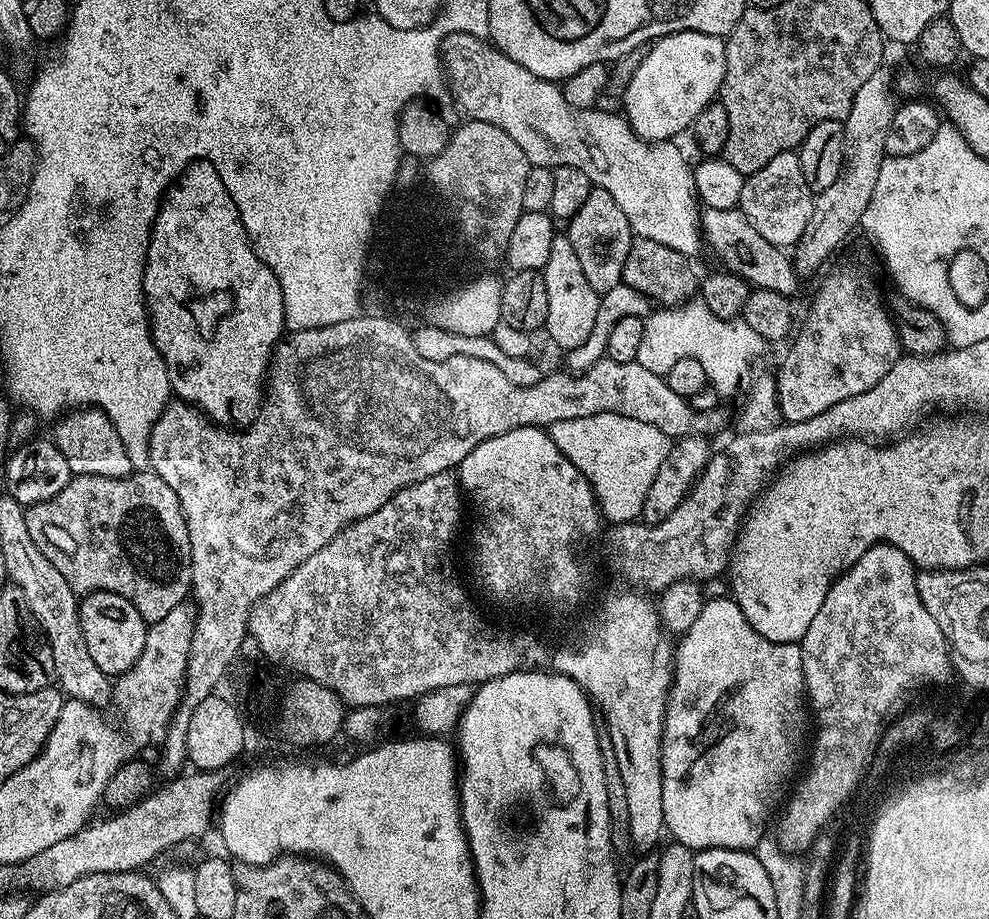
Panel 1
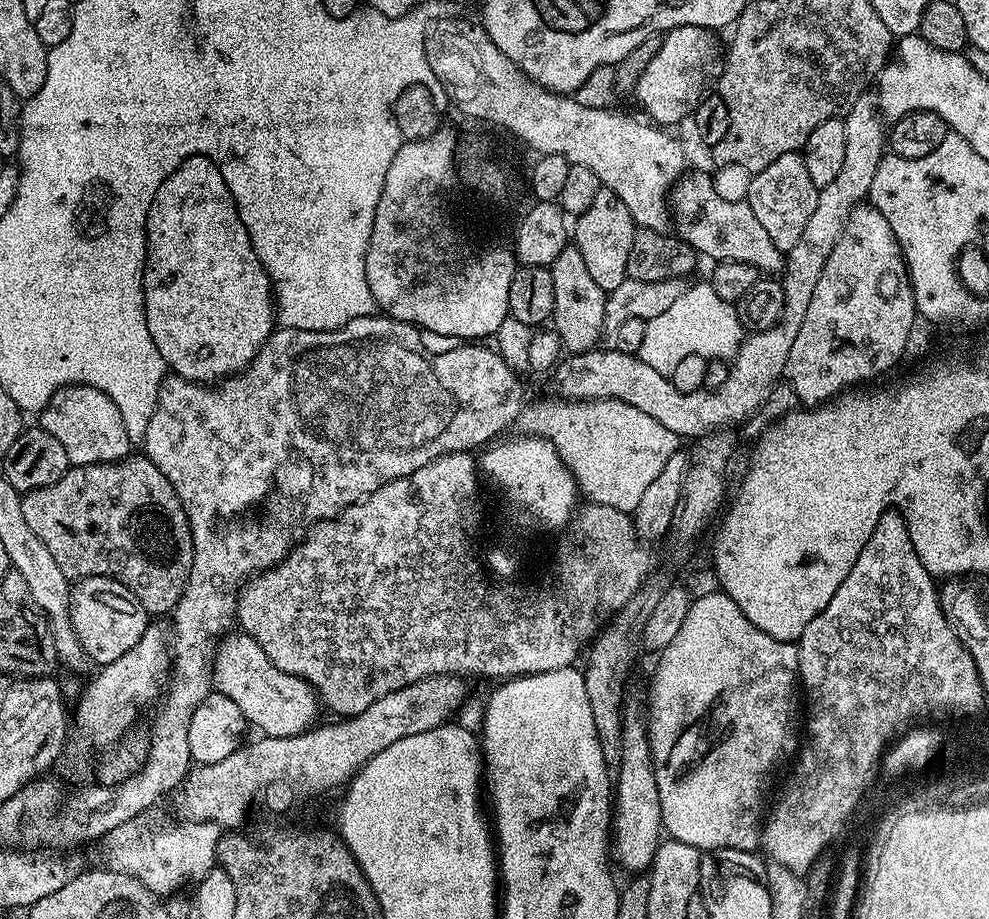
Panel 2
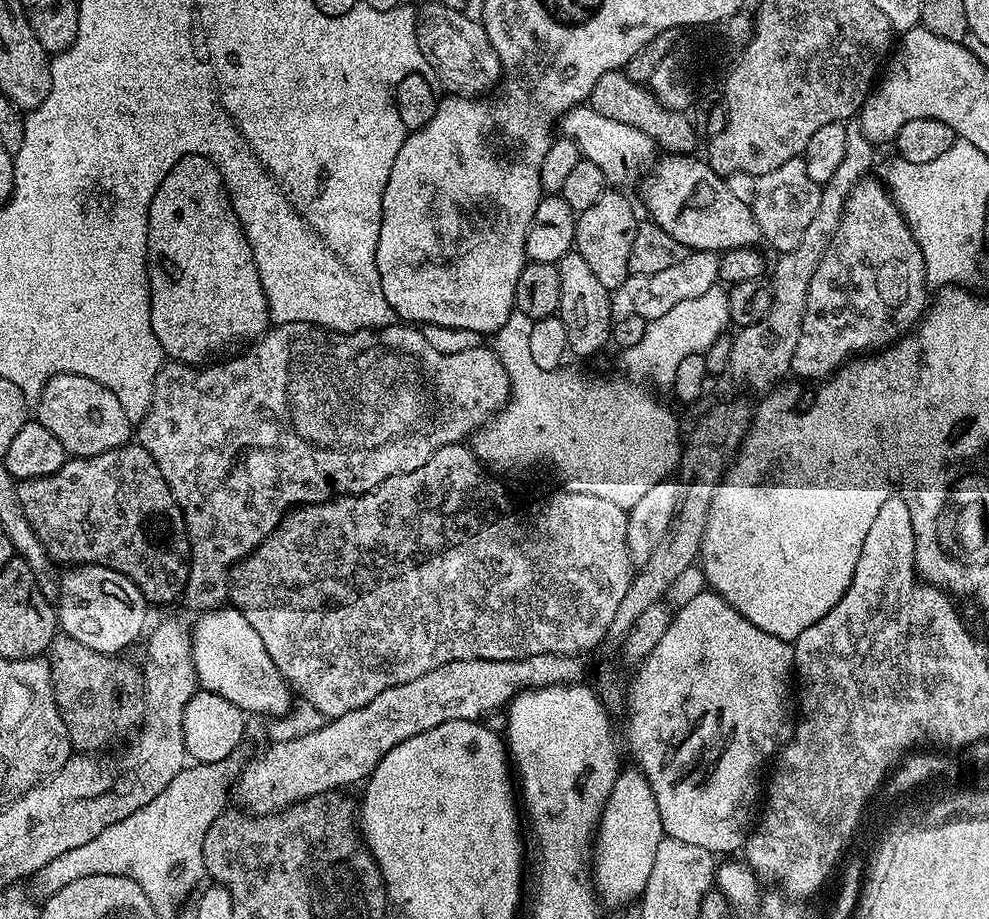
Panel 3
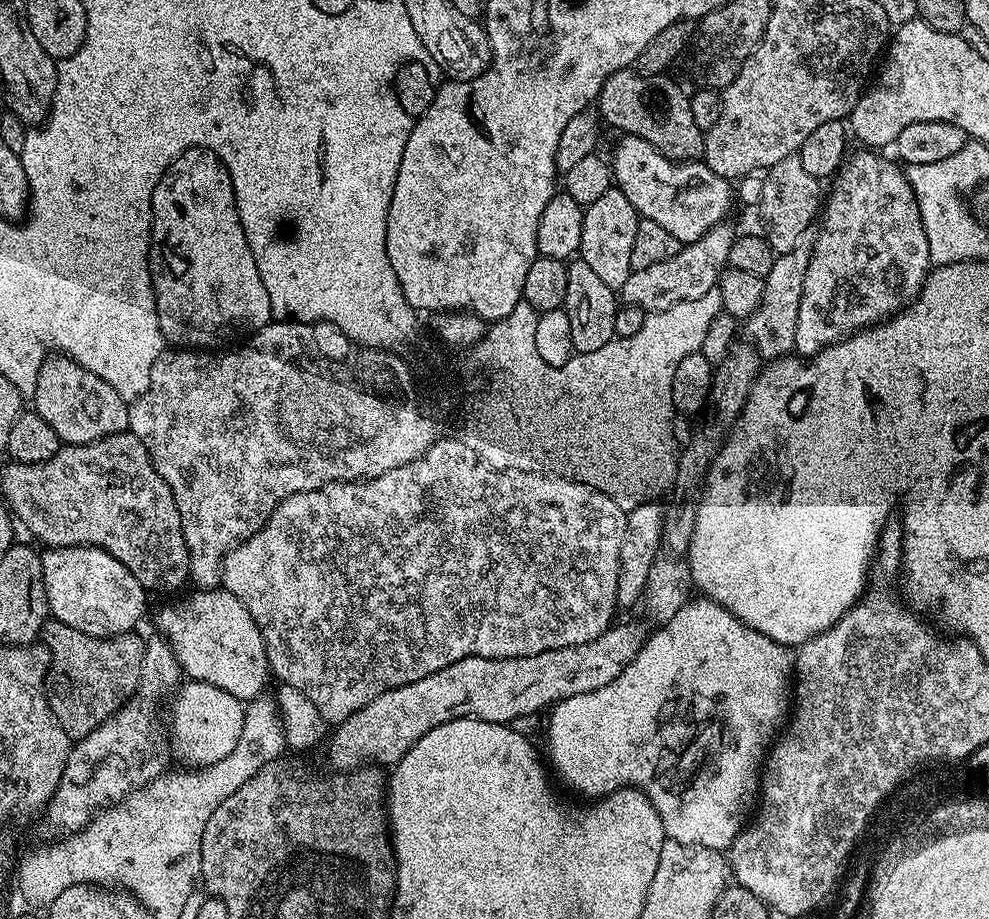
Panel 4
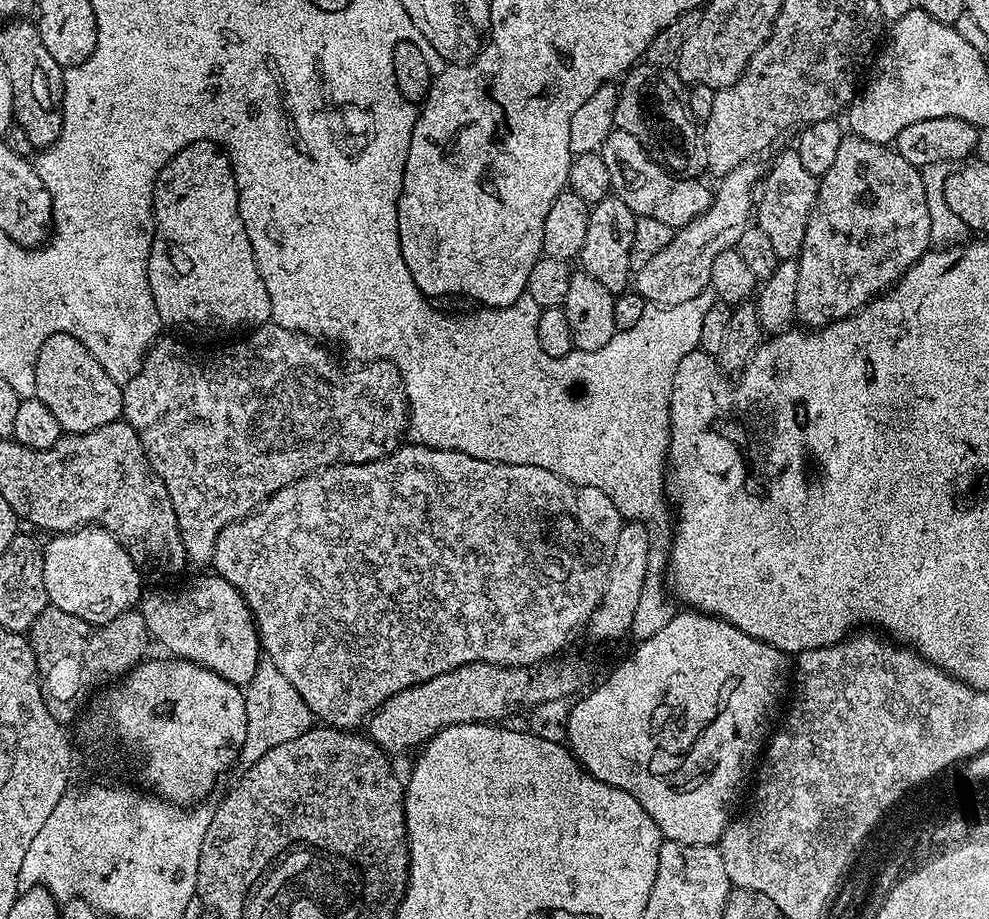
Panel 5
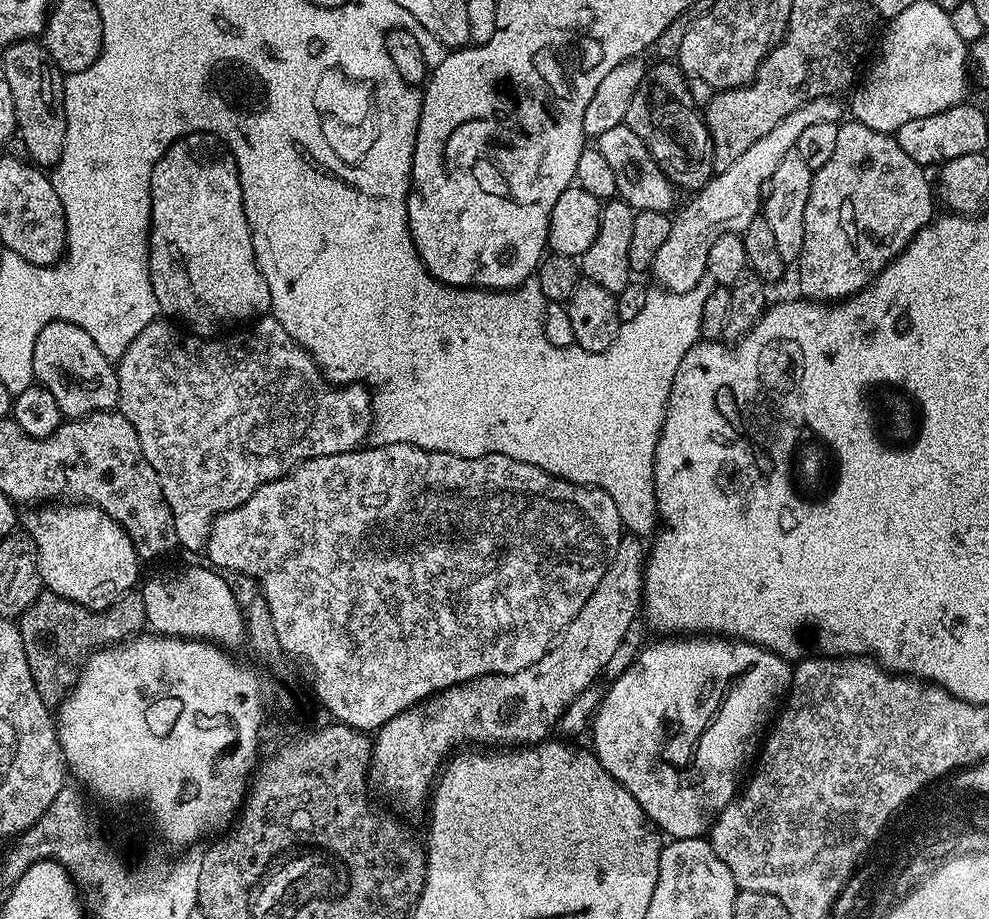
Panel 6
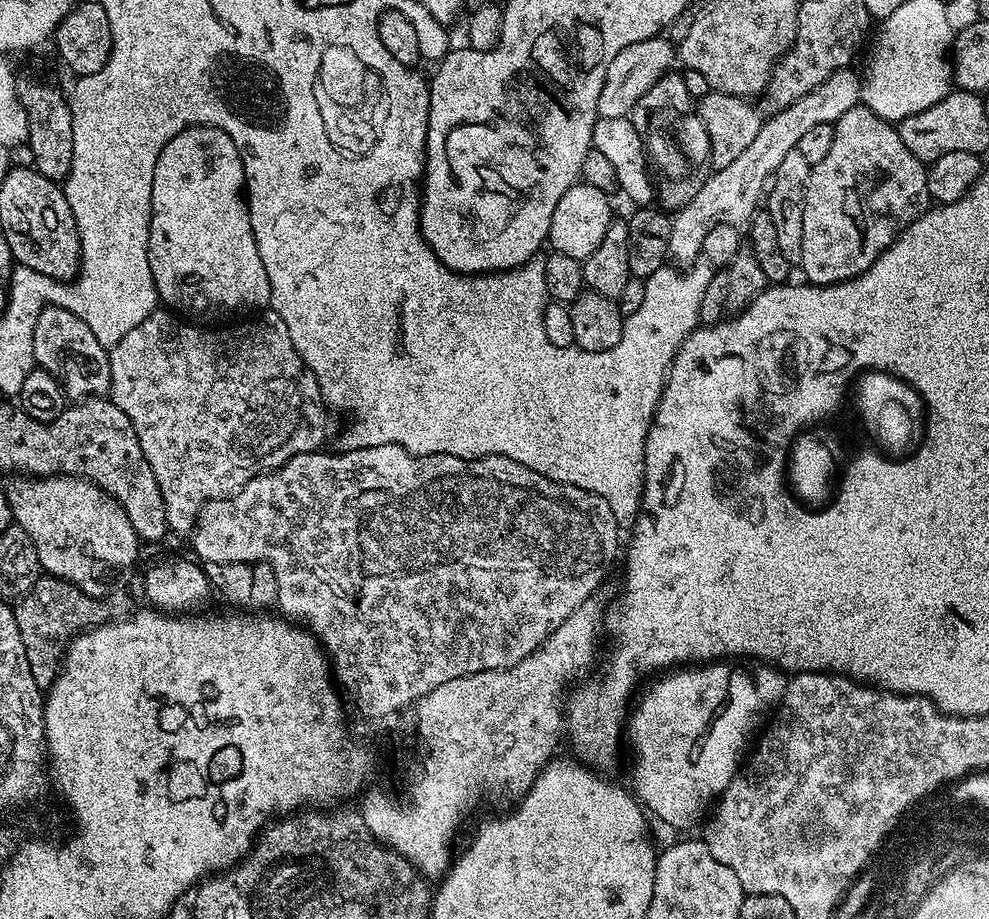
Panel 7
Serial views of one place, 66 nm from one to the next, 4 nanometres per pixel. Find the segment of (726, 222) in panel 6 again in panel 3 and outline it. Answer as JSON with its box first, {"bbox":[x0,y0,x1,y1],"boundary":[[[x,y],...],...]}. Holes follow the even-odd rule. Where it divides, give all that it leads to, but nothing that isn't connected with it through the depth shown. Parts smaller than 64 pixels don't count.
{"bbox":[611,251,720,321],"boundary":[[[689,251],[682,262],[670,266],[658,274],[649,276],[630,274],[622,286],[613,289],[611,310],[615,319],[622,317],[638,317],[649,321],[662,318],[678,302],[686,302],[698,298],[698,294],[706,294],[706,290],[717,287],[720,280],[720,257],[714,252]]]}

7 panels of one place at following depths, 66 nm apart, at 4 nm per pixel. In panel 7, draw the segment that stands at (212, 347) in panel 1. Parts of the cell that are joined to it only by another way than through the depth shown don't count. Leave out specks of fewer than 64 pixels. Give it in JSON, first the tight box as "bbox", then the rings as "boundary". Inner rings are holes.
{"bbox":[148,124,272,316],"boundary":[[[193,124],[190,128],[184,128],[158,154],[158,162],[154,166],[154,182],[152,183],[152,217],[148,227],[148,261],[150,262],[150,274],[154,278],[156,295],[164,300],[169,309],[180,314],[193,312],[196,316],[228,316],[231,312],[244,312],[240,314],[256,314],[267,309],[272,303],[270,294],[270,278],[266,278],[266,266],[262,266],[262,258],[258,254],[258,246],[254,242],[254,230],[250,226],[250,214],[244,186],[244,163],[240,157],[238,146],[220,128],[209,124]]]}

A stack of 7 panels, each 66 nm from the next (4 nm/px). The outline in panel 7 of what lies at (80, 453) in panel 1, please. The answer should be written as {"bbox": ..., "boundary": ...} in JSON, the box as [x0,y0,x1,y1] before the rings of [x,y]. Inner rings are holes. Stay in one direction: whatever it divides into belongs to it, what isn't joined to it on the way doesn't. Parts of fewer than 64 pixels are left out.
{"bbox":[32,304,110,398],"boundary":[[[53,304],[45,306],[38,314],[38,322],[34,322],[32,335],[32,359],[39,367],[44,368],[64,389],[68,398],[87,398],[104,396],[110,386],[109,349],[94,338],[94,330],[78,318],[78,314],[70,314],[70,310],[62,310]]]}

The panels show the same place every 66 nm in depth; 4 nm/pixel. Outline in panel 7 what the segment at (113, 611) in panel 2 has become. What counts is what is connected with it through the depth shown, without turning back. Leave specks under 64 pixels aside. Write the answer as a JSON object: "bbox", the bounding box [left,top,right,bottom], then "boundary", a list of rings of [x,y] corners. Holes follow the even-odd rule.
{"bbox":[8,476,142,597],"boundary":[[[45,476],[43,478],[16,478],[8,492],[8,505],[15,527],[26,530],[38,550],[40,567],[47,575],[70,582],[88,596],[103,597],[104,579],[115,568],[128,568],[136,560],[136,551],[142,547],[126,510],[113,496],[108,496],[97,484],[82,476]]]}

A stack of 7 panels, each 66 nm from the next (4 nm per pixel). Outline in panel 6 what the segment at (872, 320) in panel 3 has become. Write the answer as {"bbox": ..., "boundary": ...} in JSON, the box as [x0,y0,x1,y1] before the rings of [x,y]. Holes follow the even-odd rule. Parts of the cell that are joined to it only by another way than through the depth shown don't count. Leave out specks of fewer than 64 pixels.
{"bbox":[798,118,934,302],"boundary":[[[851,118],[840,124],[834,155],[826,162],[826,166],[813,171],[810,198],[806,198],[806,238],[798,261],[799,295],[803,299],[839,302],[855,296],[879,272],[883,272],[885,266],[926,225],[933,223],[934,188],[928,185],[928,176],[924,172],[927,171],[921,164],[914,162],[914,158],[910,158],[910,154],[898,146],[895,135],[870,130],[870,126],[862,126],[862,122]]]}

